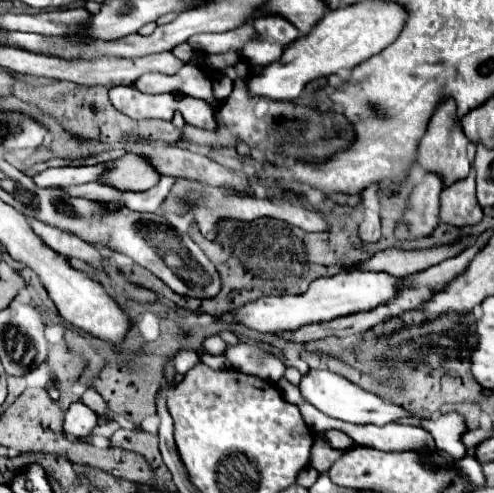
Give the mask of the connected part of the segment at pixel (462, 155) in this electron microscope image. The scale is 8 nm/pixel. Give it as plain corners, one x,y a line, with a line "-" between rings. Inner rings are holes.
447,97
445,101
439,101
435,113
429,119
427,131
419,141
419,149
417,149
417,161
425,171
435,171
445,179
445,185
451,185
459,179
463,179
469,173
469,159
467,159
467,137
461,129
461,121
457,117
457,107
455,101
451,97

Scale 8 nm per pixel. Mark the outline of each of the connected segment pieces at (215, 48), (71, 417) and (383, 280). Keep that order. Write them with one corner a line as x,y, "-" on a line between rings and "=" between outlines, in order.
245,23
243,27
225,31
225,33
199,33
189,37
189,45
195,51
203,53
227,53
227,51
239,51
243,45
255,41
255,27
251,23
=
77,401
77,403
71,403
67,409
63,429
73,437
87,437
97,425
97,421
99,421
97,413
93,413
93,409
89,409
85,403
=
351,271
351,273
337,273
333,277
321,277
311,281
309,289
301,295
279,295
279,297
261,297
253,303
247,303
245,307
233,311
237,321
245,323
251,329
257,331
293,331
309,323
327,323
337,317
345,317
351,313
375,309
383,303
393,301
403,289
403,279
393,277
389,273
377,273
377,271

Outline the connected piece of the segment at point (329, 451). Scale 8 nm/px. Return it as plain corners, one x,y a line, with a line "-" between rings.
315,437
315,443
313,443
313,451
311,451
311,465
323,473
323,471
329,471
333,461
339,459
343,455
344,451
333,449
329,447
321,437

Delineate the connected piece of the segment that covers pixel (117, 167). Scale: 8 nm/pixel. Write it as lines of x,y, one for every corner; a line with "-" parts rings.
127,153
119,161
113,163
109,171
109,185
117,189
145,191
151,189
161,179
159,171
151,165
147,157
139,157
137,153

